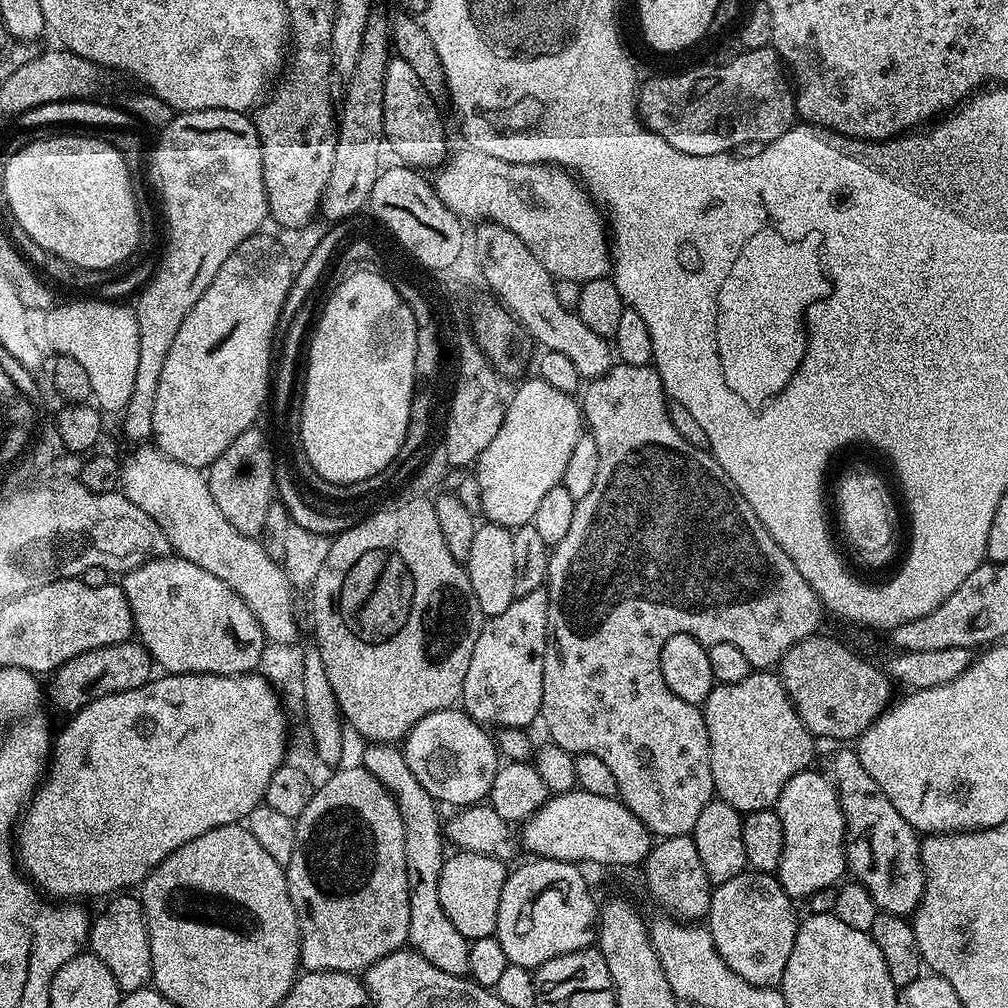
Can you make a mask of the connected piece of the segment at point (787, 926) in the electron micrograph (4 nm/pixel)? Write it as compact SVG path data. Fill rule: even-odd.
M745 870L730 878L730 882L722 882L713 887L706 927L722 962L726 962L726 966L730 966L730 970L734 970L738 978L744 978L746 982L759 988L774 988L779 985L786 970L790 950L794 950L794 938L798 927L796 908L797 905L786 894L786 890L782 890L780 881L773 873Z

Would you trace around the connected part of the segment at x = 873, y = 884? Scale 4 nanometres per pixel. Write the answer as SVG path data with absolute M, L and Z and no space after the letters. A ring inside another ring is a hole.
M855 751L840 752L833 758L830 779L836 785L836 793L844 815L844 825L848 831L844 836L844 849L848 859L847 871L851 875L852 872L856 875L853 876L855 883L866 886L870 898L874 898L879 911L905 918L911 917L917 906L920 905L920 899L924 893L924 867L920 857L921 837L916 829L908 825L906 818L902 818L902 814L898 814L898 810L894 810L890 798L886 798L886 794L882 794L878 782L874 782L874 778L870 778L870 774L866 774Z

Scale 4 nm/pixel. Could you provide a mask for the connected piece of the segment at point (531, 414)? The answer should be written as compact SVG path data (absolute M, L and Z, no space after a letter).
M527 380L510 396L504 409L502 430L482 450L474 465L474 475L481 487L483 519L513 530L530 524L538 502L563 481L566 462L582 435L582 408L577 397L554 390L545 380Z

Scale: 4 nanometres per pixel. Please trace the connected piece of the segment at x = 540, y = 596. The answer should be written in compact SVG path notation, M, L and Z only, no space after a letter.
M547 587L538 590L530 590L530 594L517 596L514 602L510 602L509 608L503 614L485 619L482 634L478 634L478 643L474 645L474 655L470 657L470 670L466 670L466 682L464 683L464 695L462 697L463 711L468 713L468 717L476 720L482 725L493 726L500 730L510 728L527 729L528 724L537 723L540 715L540 703L542 702L542 674L544 673L544 655L548 649L548 589Z

